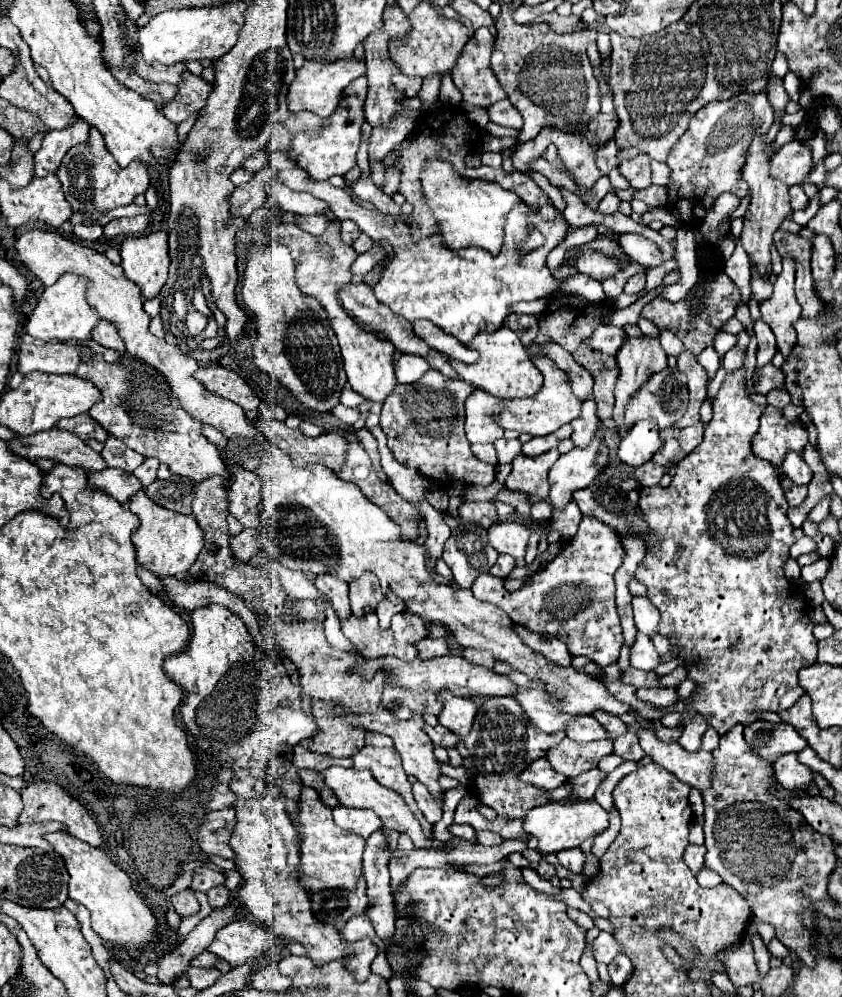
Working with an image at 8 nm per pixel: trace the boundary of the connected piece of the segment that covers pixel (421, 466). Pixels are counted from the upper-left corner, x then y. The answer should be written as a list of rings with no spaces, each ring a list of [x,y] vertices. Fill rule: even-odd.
[[[436,370],[426,372],[420,382],[414,384],[398,384],[396,390],[386,398],[384,408],[380,412],[380,426],[388,438],[388,448],[392,450],[394,458],[404,464],[416,468],[422,476],[436,478],[442,482],[462,482],[462,484],[484,484],[488,486],[496,478],[494,466],[480,462],[472,450],[470,442],[464,434],[464,402],[472,394],[472,386],[464,380],[450,380]]]

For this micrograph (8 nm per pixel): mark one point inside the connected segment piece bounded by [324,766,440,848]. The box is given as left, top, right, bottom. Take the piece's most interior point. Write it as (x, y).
(356, 788)

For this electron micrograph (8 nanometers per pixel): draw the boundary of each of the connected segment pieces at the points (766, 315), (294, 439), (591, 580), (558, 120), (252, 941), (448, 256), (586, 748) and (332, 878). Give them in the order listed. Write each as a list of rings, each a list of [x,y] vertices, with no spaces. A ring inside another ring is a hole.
[[[784,256],[784,270],[776,276],[772,296],[760,302],[762,320],[772,328],[778,350],[788,356],[796,344],[794,324],[800,318],[800,304],[794,296],[794,268],[792,256]]]
[[[254,420],[254,426],[260,428],[272,444],[288,452],[296,466],[324,464],[338,474],[346,462],[346,444],[350,442],[344,434],[326,432],[318,438],[308,438],[300,430],[292,430],[278,420],[270,420],[268,424],[266,420]]]
[[[584,516],[572,540],[568,540],[558,556],[548,562],[530,584],[516,592],[506,592],[504,582],[492,574],[482,574],[472,586],[476,598],[500,606],[516,624],[526,626],[546,638],[562,640],[572,656],[586,656],[598,666],[610,666],[618,660],[624,646],[620,618],[614,604],[614,572],[622,564],[624,548],[616,532]]]
[[[508,4],[500,6],[502,12],[496,20],[498,48],[492,54],[492,70],[524,118],[524,128],[518,132],[516,142],[528,142],[542,128],[550,126],[566,134],[586,136],[590,144],[596,144],[596,136],[588,130],[588,122],[600,112],[598,80],[594,78],[586,56],[586,44],[588,40],[596,40],[596,32],[582,28],[570,34],[558,34],[546,22],[518,24],[512,16],[514,8]],[[574,90],[576,106],[564,106],[564,102],[572,102]]]
[[[234,920],[216,934],[208,950],[234,968],[242,966],[248,958],[266,956],[270,948],[272,940],[266,928],[248,920]]]
[[[268,154],[268,160],[274,168],[278,168],[278,180],[298,192],[310,192],[320,200],[326,200],[340,222],[352,220],[360,230],[373,241],[388,240],[394,248],[394,260],[382,272],[382,278],[374,286],[374,294],[380,304],[388,306],[396,316],[414,322],[414,320],[430,320],[438,324],[444,332],[456,336],[462,344],[470,344],[470,340],[486,326],[488,332],[494,332],[504,326],[504,318],[510,314],[510,306],[522,300],[538,300],[542,296],[552,296],[554,292],[576,293],[583,295],[591,302],[601,303],[606,300],[600,282],[577,273],[564,281],[554,280],[552,272],[546,266],[546,256],[552,248],[556,248],[566,232],[568,224],[564,216],[556,220],[542,220],[530,206],[516,204],[506,216],[506,236],[504,246],[498,256],[482,248],[462,248],[452,250],[446,248],[440,236],[428,236],[418,242],[412,242],[410,228],[402,222],[390,220],[378,210],[360,208],[342,188],[334,188],[328,182],[308,180],[308,174],[302,172],[294,162],[288,160],[286,154]],[[528,226],[540,228],[546,238],[544,246],[532,250],[528,256],[518,258],[518,244],[528,236]]]
[[[564,738],[558,746],[550,748],[546,754],[552,768],[566,778],[574,778],[590,768],[596,768],[598,762],[612,754],[612,740],[594,740],[586,744],[578,744],[570,738]]]
[[[302,788],[298,824],[302,830],[302,844],[300,844],[302,886],[314,894],[326,888],[346,888],[352,892],[358,880],[362,878],[362,852],[366,840],[350,830],[338,828],[332,820],[332,808],[322,804],[314,788]]]

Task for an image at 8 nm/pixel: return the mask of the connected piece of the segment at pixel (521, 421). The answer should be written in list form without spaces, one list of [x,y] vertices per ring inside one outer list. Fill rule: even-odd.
[[[530,356],[530,358],[534,362],[534,366],[542,372],[544,384],[534,398],[506,400],[498,424],[502,424],[502,428],[508,428],[508,430],[526,432],[530,436],[548,436],[548,434],[556,432],[560,426],[570,424],[574,418],[578,418],[582,402],[578,402],[578,396],[574,396],[574,392],[570,388],[570,378],[566,376],[566,372],[554,368],[554,364],[542,356]]]

